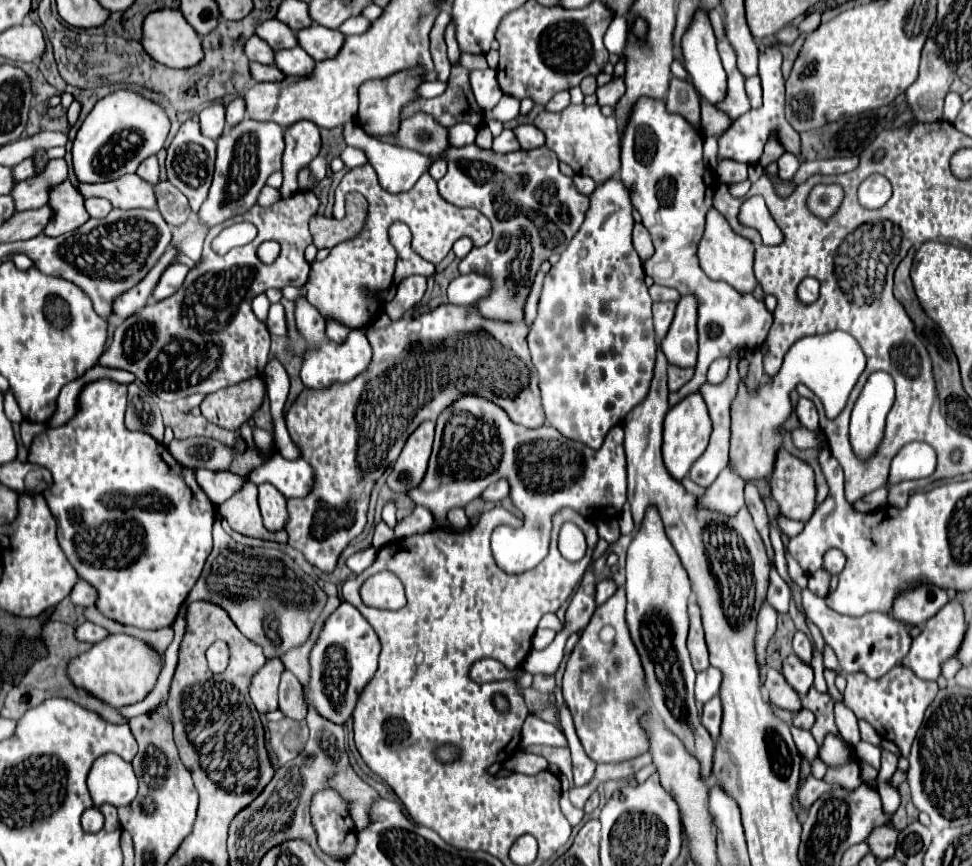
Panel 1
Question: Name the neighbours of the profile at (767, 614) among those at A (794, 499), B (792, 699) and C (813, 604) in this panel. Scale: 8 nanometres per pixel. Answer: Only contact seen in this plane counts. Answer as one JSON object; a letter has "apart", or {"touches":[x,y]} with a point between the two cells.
{"A":"apart","B":{"touches":[765,675]},"C":"apart"}

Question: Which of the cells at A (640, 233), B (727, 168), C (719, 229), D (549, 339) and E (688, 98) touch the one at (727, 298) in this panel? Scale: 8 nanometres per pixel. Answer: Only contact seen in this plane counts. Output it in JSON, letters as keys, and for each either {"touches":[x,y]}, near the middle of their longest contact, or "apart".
{"A":{"touches":[652,242]},"B":{"touches":[716,176]},"C":{"touches":[702,268]},"D":{"touches":[629,191]},"E":{"touches":[680,115]}}

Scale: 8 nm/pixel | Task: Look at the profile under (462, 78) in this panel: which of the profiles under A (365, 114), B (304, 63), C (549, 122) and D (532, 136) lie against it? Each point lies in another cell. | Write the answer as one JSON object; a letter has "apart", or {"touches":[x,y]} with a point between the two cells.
{"A":{"touches":[407,106]},"B":"apart","C":"apart","D":"apart"}

